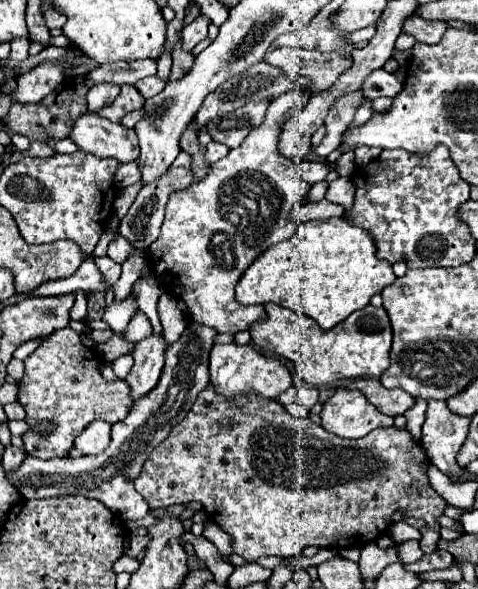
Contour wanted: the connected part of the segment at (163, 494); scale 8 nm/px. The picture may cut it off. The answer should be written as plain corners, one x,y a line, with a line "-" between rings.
209,384
185,420
147,456
141,474
135,478
135,488
151,508
191,500
201,502
207,516
231,536
233,552
247,562
255,562
261,556
299,556
305,546
363,548
363,544
379,540
389,530
395,512
401,512
403,518
425,520
425,528
421,528
421,550
429,554
437,550
435,544
441,530
437,518
449,506
429,484
429,466
431,462
423,444
413,438
409,428
377,428
363,440
343,440
331,436
331,432
309,418
299,420
291,416
277,400
223,400

